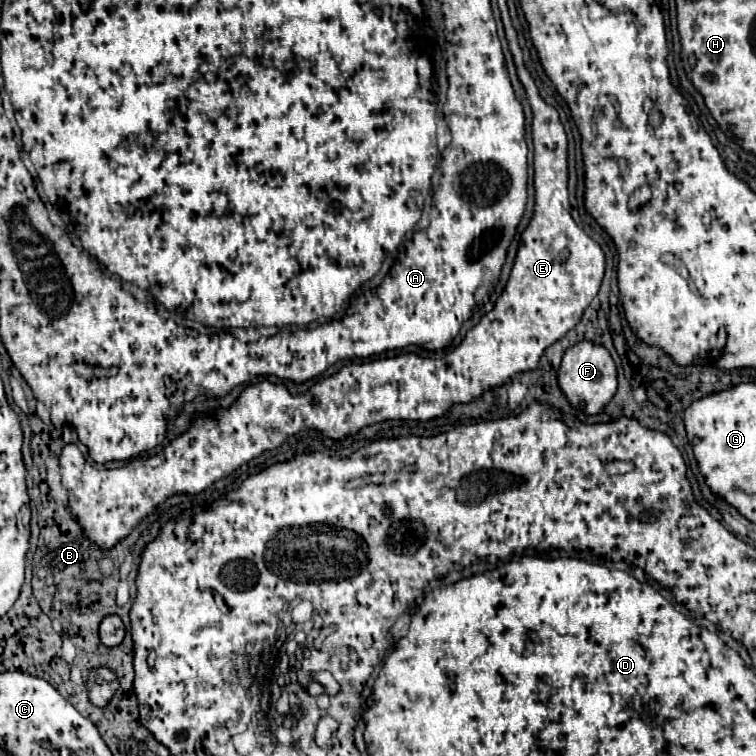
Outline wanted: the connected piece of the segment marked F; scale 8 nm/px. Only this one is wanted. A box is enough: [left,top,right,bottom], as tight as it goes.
[559,341,617,415]

